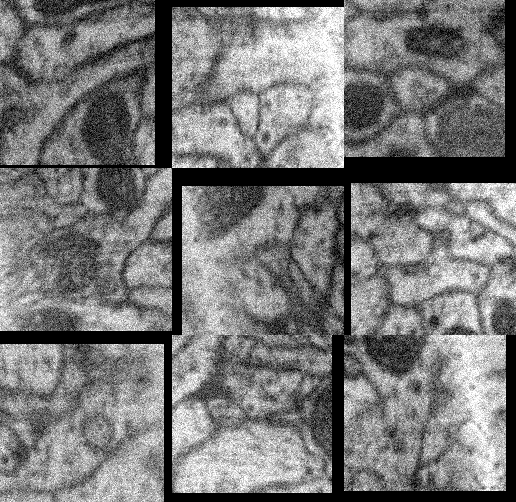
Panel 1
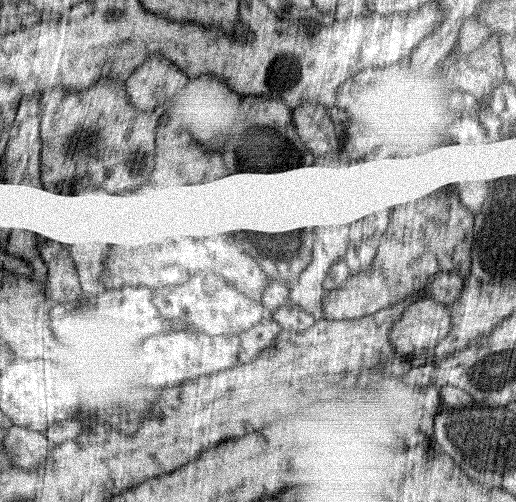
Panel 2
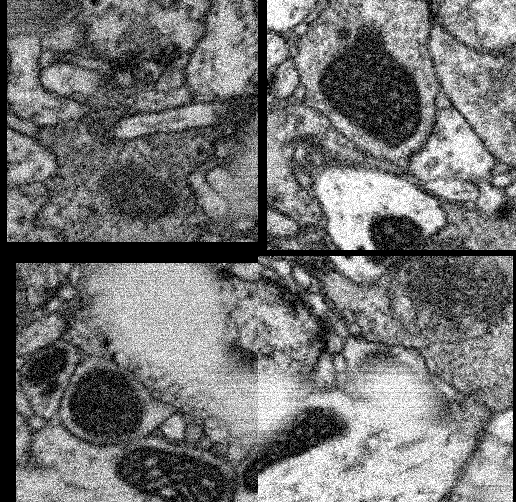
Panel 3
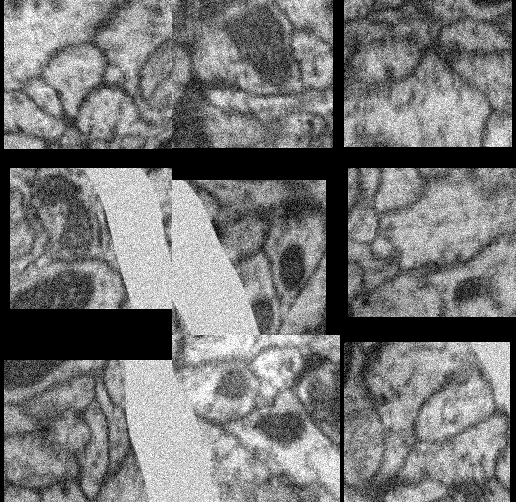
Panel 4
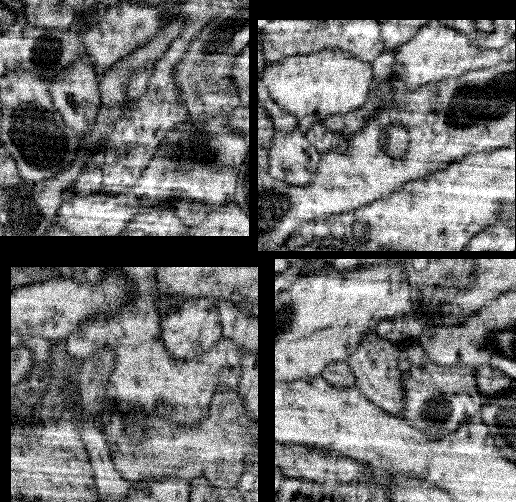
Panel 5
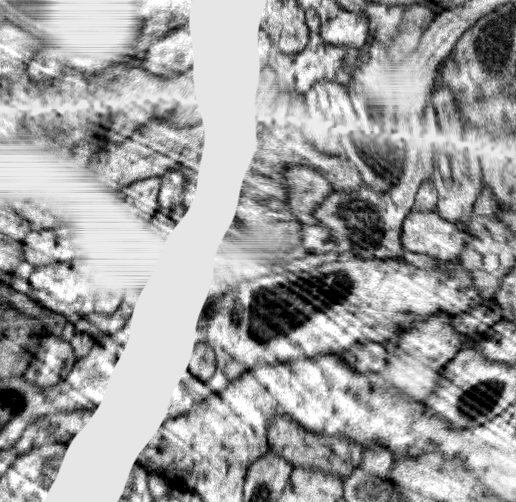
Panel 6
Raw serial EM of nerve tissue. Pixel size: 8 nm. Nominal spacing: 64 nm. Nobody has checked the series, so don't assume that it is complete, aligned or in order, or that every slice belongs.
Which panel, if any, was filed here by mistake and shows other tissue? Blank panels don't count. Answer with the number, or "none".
3

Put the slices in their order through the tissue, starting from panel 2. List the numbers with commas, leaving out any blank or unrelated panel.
2, 5, 6, 1, 4

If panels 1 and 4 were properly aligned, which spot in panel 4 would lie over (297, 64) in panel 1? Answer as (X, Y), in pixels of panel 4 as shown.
(78, 32)

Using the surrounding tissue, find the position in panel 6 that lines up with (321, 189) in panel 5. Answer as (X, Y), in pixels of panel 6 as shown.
(68, 389)

